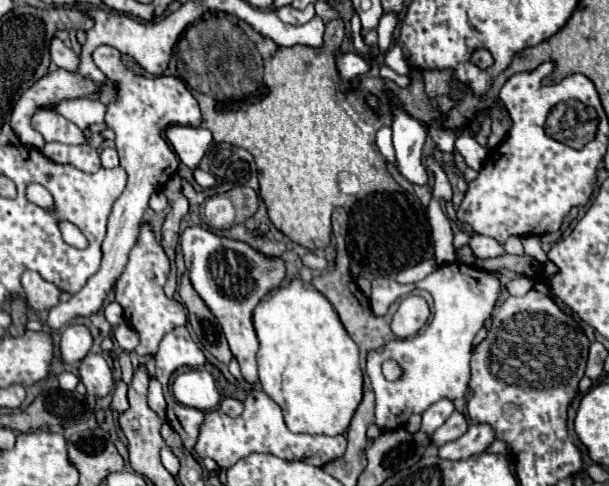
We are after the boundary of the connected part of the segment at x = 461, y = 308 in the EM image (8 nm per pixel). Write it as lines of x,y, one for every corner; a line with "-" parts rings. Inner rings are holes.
444,264
438,266
432,274
428,274
424,280
416,282
414,288
424,288
430,294
436,296
436,314
434,320
428,324
424,334
420,332
416,338
406,340
394,340
388,342
382,348
382,356
368,356
366,372
372,380
372,388
376,394
376,424
380,428
400,428
408,422
410,412
422,414
428,406
432,406
440,398
462,398
468,388
470,380
470,356
472,356
472,342
478,334
478,330
484,326
484,322
490,318
496,302
502,294
502,284
492,272
474,272
480,268
472,268
466,264
-
472,274
484,274
484,278
470,276
-
392,358
404,368
404,376
398,382
386,382
380,364

